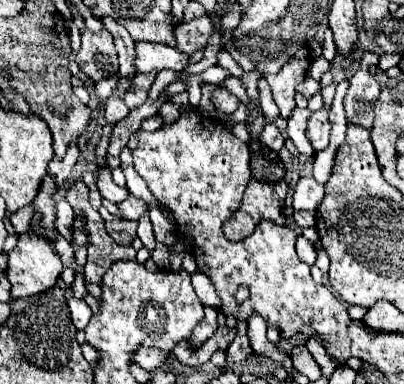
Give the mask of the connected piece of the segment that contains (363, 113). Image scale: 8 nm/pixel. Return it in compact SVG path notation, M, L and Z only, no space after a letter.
M357 71L349 79L349 89L345 95L345 115L347 123L371 129L373 125L373 103L377 101L381 87L377 79L367 71Z

